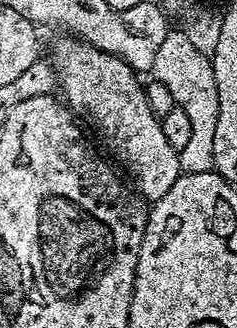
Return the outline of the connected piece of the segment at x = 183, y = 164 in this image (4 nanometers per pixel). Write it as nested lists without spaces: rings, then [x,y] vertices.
[[[179,28],[170,29],[164,43],[157,48],[152,77],[163,84],[172,93],[176,105],[182,106],[188,113],[192,125],[192,135],[188,143],[179,151],[179,169],[182,173],[197,175],[201,172],[215,170],[213,160],[213,132],[217,132],[217,112],[219,97],[217,96],[217,80],[213,76],[213,64],[210,57],[200,46],[192,45],[190,39]]]

